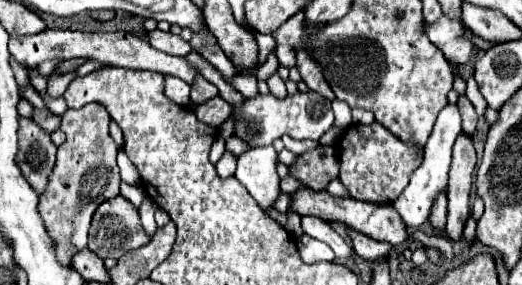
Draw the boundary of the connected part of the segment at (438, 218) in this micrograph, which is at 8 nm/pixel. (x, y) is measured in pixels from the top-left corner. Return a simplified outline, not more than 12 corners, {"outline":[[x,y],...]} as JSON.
{"outline":[[442,191],[432,209],[430,225],[440,235],[446,229],[448,199]]}

